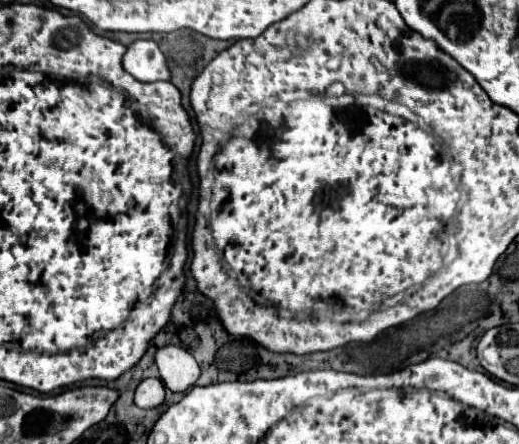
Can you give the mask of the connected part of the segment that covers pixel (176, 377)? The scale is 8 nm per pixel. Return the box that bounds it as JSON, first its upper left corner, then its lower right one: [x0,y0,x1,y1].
[157,346,201,392]

